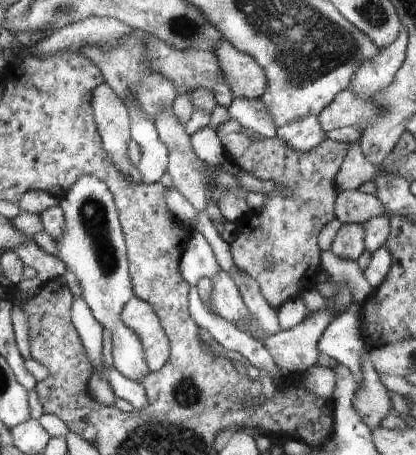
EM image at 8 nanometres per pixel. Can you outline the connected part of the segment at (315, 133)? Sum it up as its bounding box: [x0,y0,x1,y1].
[276,115,327,152]

